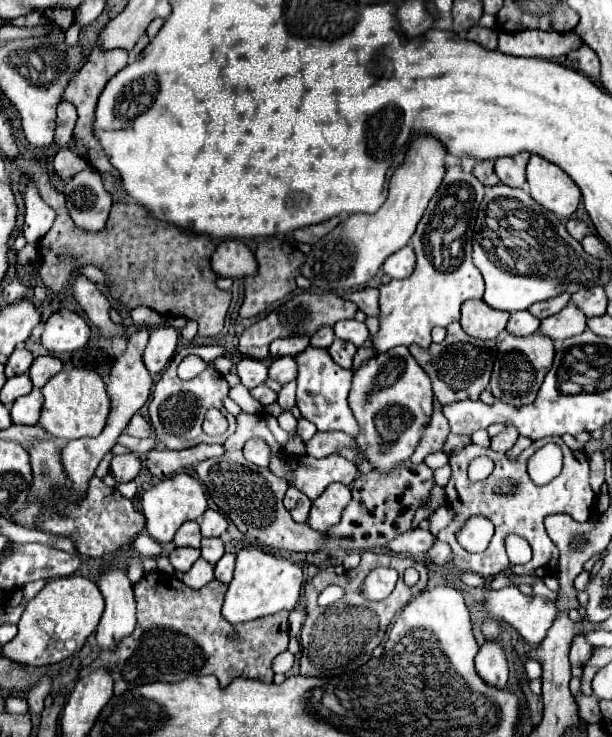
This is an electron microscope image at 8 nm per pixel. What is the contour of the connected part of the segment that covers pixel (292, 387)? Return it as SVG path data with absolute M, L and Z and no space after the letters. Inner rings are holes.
M290 382L282 386L282 392L278 394L278 404L284 410L292 410L296 406L296 382Z

